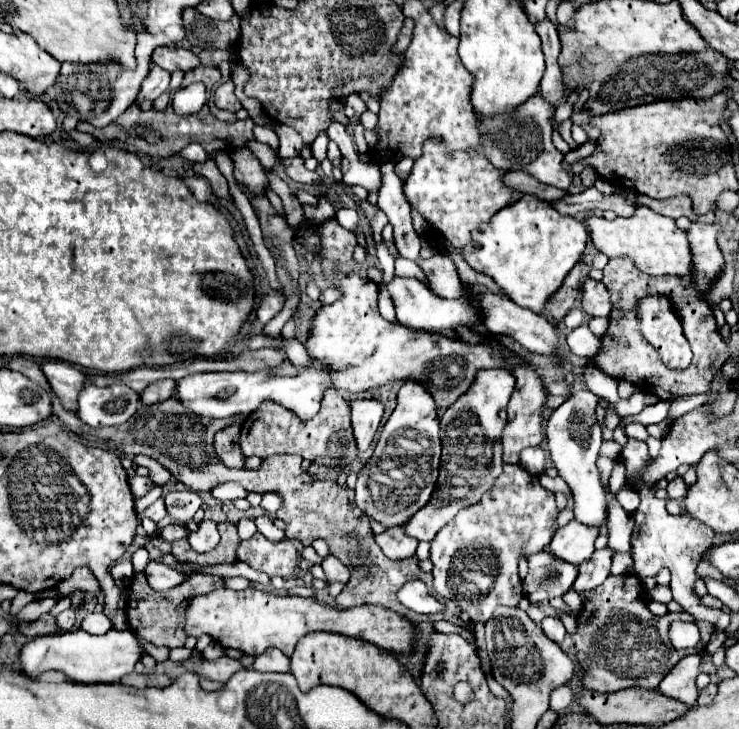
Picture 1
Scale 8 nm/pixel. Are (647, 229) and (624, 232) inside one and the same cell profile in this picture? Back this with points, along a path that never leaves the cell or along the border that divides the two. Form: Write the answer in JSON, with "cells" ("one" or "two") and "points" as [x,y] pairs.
{"cells":"one","points":[[635,235]]}

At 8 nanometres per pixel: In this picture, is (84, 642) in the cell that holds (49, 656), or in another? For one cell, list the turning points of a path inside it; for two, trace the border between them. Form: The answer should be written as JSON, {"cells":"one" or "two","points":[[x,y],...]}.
{"cells":"one","points":[[64,647]]}

